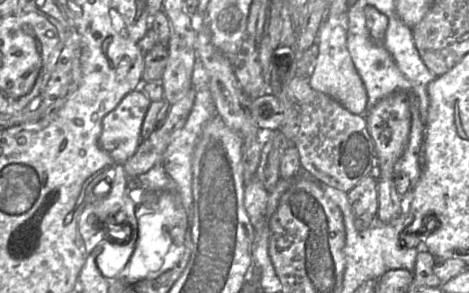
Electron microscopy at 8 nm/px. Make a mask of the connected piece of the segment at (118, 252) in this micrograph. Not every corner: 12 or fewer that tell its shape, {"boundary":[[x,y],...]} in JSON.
{"boundary":[[129,226],[127,243],[113,237],[98,246],[103,274],[121,272],[135,250],[135,232]]}

